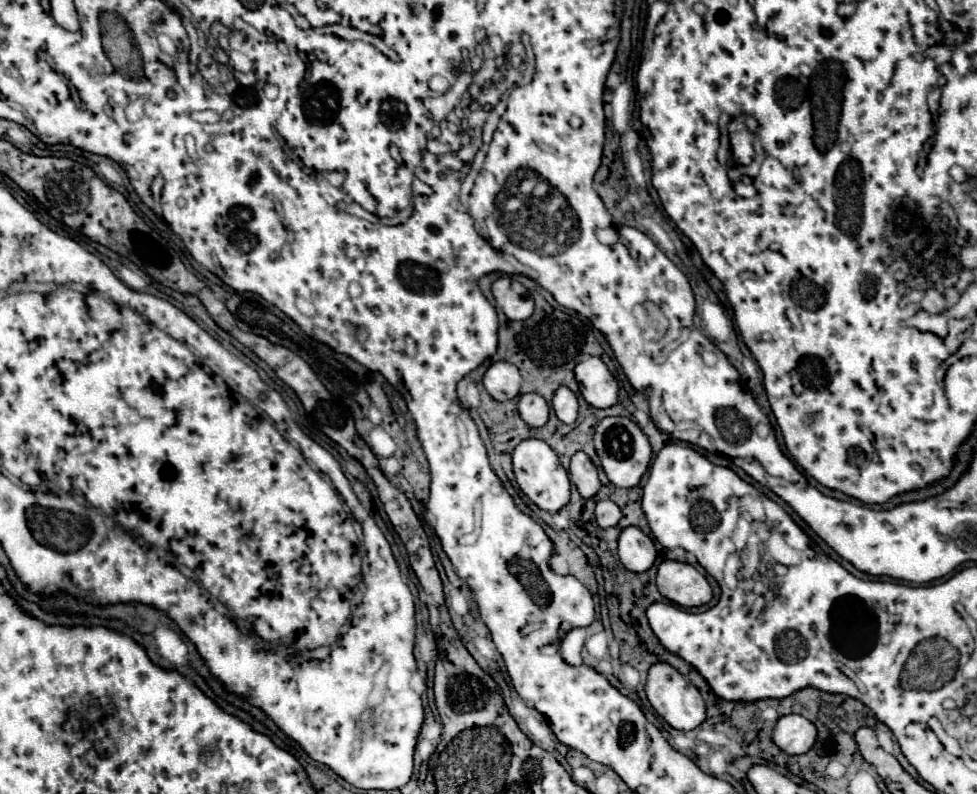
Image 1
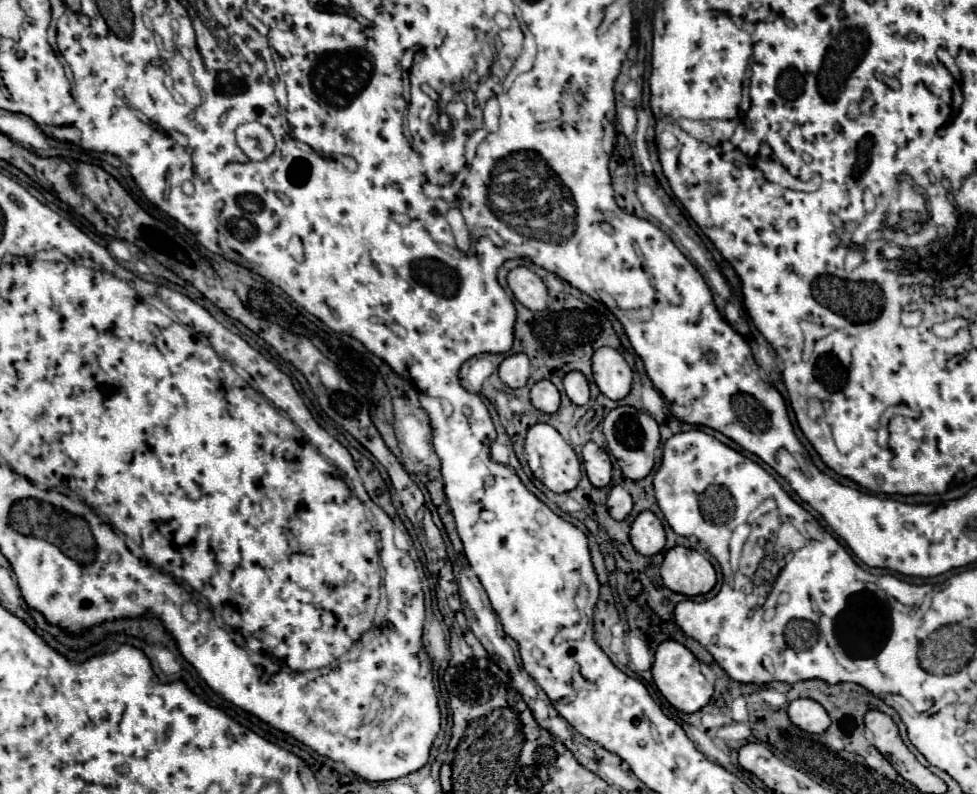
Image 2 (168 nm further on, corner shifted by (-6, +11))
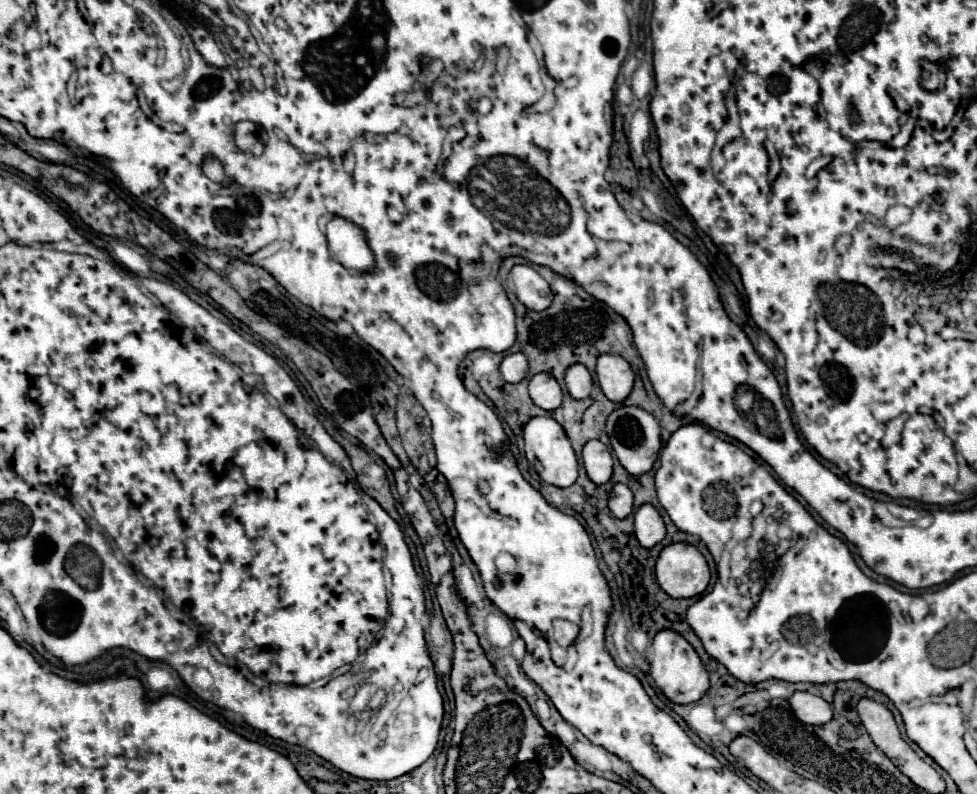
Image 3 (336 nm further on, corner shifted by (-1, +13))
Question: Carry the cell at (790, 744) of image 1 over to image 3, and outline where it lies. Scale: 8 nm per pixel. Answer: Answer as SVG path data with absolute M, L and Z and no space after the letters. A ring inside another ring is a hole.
M795 692L789 698L793 714L803 722L803 724L827 724L833 718L831 706L809 692Z

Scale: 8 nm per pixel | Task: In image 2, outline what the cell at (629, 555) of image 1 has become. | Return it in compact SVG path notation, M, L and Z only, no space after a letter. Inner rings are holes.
M648 510L638 514L630 528L630 540L642 556L658 554L666 544L666 534L660 518Z

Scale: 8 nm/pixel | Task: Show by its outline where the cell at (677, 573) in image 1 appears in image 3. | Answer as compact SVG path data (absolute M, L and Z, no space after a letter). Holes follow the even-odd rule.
M691 544L665 546L657 558L655 576L671 598L693 598L709 586L707 560Z

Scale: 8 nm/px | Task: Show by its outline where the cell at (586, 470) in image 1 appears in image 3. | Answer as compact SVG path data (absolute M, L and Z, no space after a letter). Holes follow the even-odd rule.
M589 440L583 446L583 464L585 464L587 476L595 484L607 484L611 480L613 458L611 458L611 454L603 442Z

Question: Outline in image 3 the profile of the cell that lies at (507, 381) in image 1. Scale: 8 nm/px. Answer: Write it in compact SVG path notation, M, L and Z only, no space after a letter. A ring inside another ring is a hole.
M515 352L515 354L505 356L499 366L499 372L501 372L503 380L509 384L521 382L527 374L527 356L523 356L523 352Z

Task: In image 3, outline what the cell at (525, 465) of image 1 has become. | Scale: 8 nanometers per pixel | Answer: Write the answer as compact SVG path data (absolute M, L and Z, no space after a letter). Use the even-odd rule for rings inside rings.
M541 416L531 418L523 428L523 436L525 436L527 460L547 484L567 488L577 480L577 470L579 470L577 456L571 448L571 442L569 442L565 430L553 418L541 418Z

